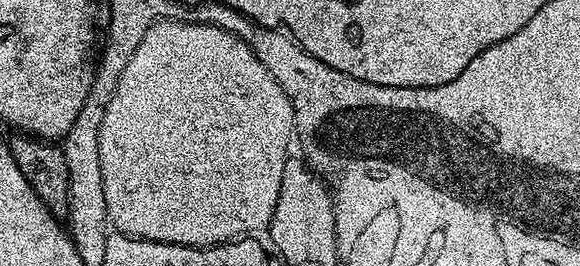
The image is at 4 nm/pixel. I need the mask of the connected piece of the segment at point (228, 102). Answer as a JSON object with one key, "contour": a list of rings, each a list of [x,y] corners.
{"contour":[[[166,16],[147,28],[143,40],[139,40],[139,48],[135,48],[131,60],[127,60],[123,76],[119,76],[119,84],[103,112],[103,120],[97,129],[99,168],[103,172],[103,200],[107,200],[109,224],[116,233],[176,246],[220,246],[222,242],[256,235],[257,231],[264,231],[269,225],[268,220],[261,220],[261,142],[269,174],[279,174],[281,179],[285,142],[289,135],[289,103],[272,78],[269,78],[267,68],[263,68],[259,56],[255,56],[255,52],[242,38],[218,26],[188,20],[180,22],[179,19],[177,16]]]}

